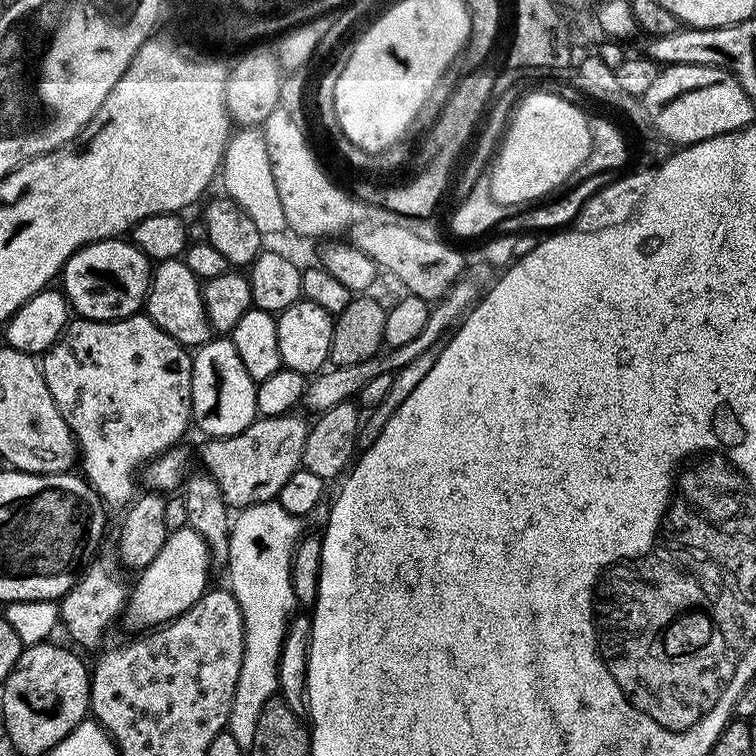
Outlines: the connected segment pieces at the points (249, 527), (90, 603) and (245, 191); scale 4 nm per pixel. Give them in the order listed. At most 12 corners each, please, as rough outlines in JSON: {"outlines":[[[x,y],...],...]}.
{"outlines":[[[276,500],[232,520],[227,583],[242,674],[226,730],[252,746],[280,687],[301,517]],[[97,555],[58,601],[73,645],[98,647],[125,615],[130,588]],[[263,129],[229,137],[220,183],[265,236],[287,231]]]}

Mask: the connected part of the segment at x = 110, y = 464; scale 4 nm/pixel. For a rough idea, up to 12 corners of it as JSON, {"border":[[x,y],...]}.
{"border":[[76,318],[46,386],[105,505],[193,423],[192,356]]}

